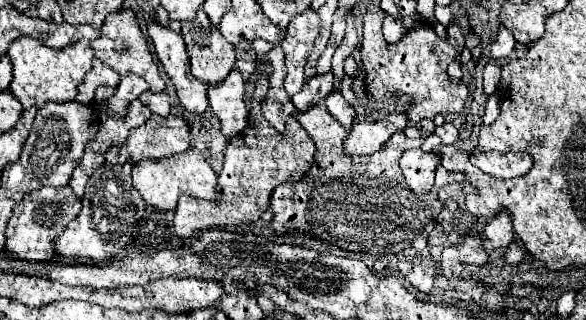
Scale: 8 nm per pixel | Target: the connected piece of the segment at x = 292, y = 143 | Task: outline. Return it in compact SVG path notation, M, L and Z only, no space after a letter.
M259 74L255 81L255 90L250 100L250 116L248 126L242 134L228 140L224 152L224 168L218 176L218 200L202 200L184 194L178 200L176 214L174 214L174 230L178 236L188 238L198 230L204 228L234 228L238 224L248 224L258 220L270 206L272 190L282 182L300 180L302 174L312 166L316 144L310 140L308 132L302 124L288 116L286 132L276 132L261 113L261 101L269 90L269 78L266 74Z

